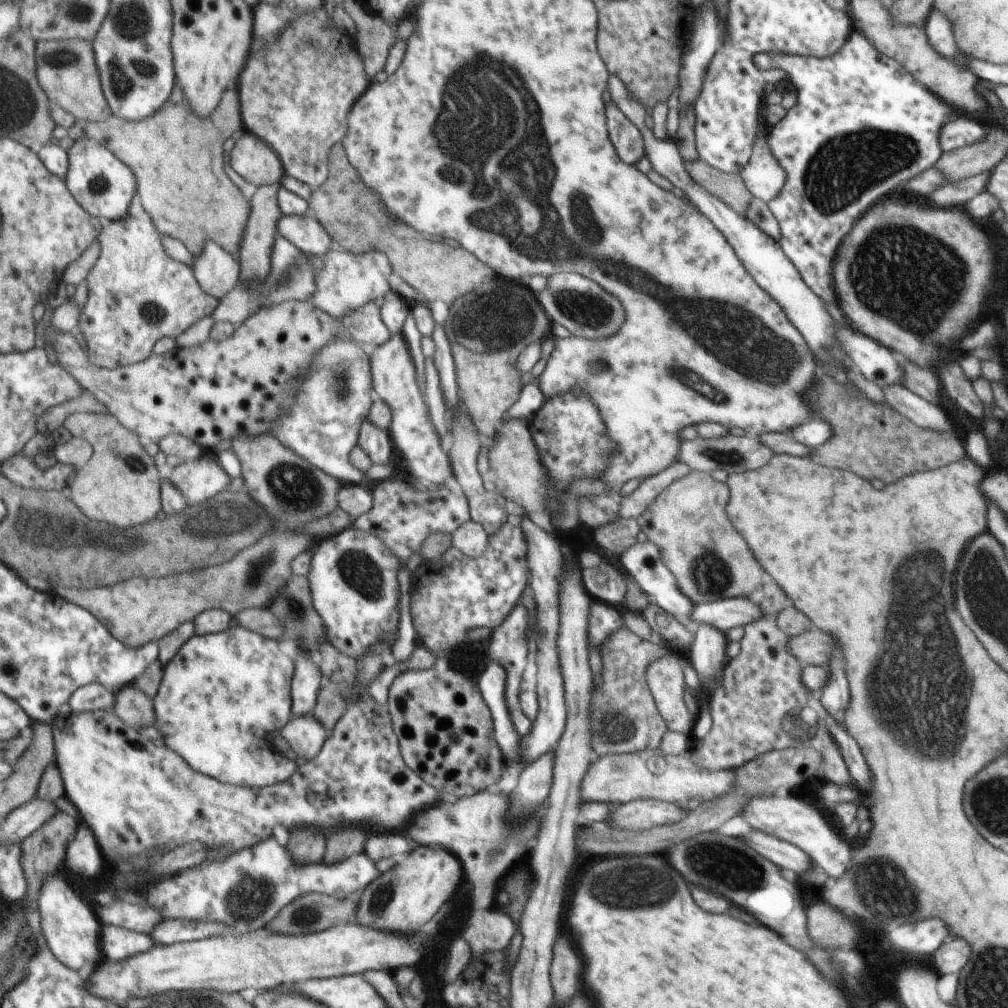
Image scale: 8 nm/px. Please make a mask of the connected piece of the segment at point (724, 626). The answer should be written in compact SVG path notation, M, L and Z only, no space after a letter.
M734 597L694 605L691 619L697 626L706 623L726 631L736 626L746 626L763 617L763 608L752 597Z

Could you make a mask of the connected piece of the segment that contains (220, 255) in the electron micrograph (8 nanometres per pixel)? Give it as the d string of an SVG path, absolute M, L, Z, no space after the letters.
M208 239L200 256L193 260L196 278L208 294L222 300L241 281L243 264L219 242Z

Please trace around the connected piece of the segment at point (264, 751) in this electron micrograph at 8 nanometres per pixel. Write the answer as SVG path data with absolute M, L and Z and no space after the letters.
M244 625L234 626L221 633L209 635L194 635L165 669L165 679L161 684L161 689L155 696L155 709L157 710L156 726L161 730L162 741L164 746L171 748L178 754L188 758L188 762L192 764L192 768L202 774L220 779L222 782L233 785L242 785L245 787L262 788L277 785L291 779L296 771L300 768L296 764L296 760L283 756L279 753L278 741L275 739L276 730L283 731L289 722L295 716L295 700L293 698L293 682L297 671L297 662L286 655L276 639L265 637L262 633L246 628Z

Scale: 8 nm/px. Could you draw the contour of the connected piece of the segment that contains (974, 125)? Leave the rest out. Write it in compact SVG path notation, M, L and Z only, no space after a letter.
M968 116L954 117L950 128L939 134L938 141L943 152L953 151L970 143L981 142L986 133L984 123Z

